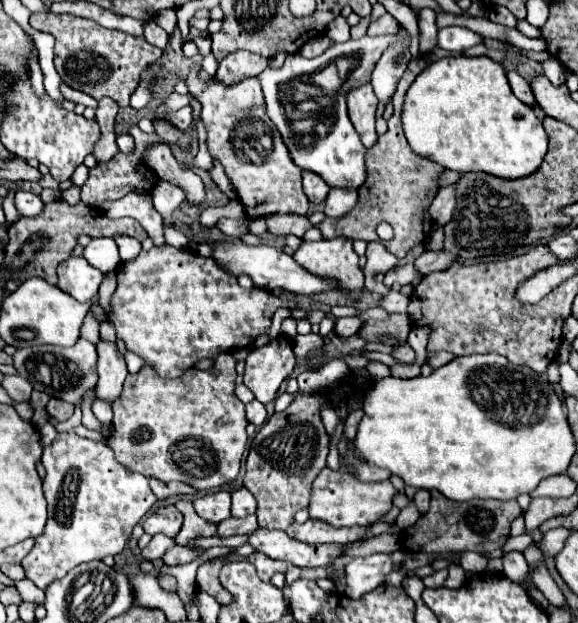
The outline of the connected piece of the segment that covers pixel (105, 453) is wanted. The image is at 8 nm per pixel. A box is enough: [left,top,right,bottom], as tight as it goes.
[22,432,158,590]

